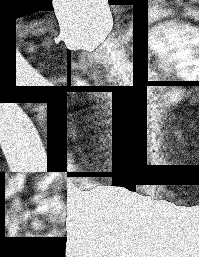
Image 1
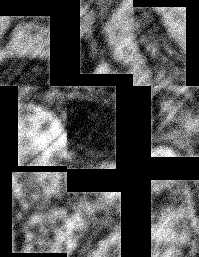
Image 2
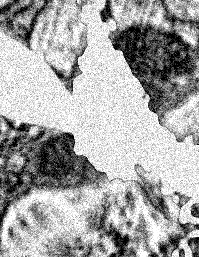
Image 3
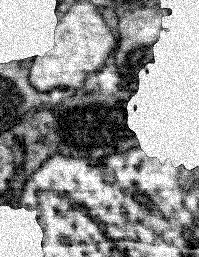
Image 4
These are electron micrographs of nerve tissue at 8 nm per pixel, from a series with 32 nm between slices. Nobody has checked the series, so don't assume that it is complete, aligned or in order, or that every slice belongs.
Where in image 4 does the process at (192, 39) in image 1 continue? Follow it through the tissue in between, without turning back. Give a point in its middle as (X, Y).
(80, 41)

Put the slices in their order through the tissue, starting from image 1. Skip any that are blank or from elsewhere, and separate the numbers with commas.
1, 2, 4, 3

